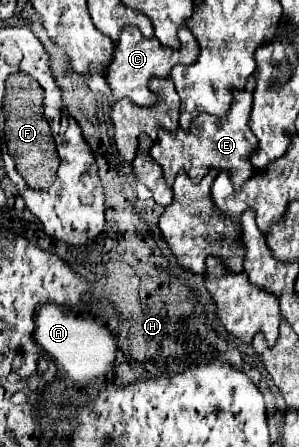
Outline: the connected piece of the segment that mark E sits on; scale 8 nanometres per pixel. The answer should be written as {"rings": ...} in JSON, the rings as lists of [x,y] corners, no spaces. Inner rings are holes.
{"rings":[[[250,77],[244,89],[234,89],[232,107],[224,119],[214,115],[198,115],[188,131],[182,127],[178,127],[174,133],[168,129],[158,131],[158,141],[152,145],[150,155],[162,165],[168,185],[172,185],[174,175],[180,171],[186,171],[186,175],[198,183],[210,167],[220,171],[228,169],[236,189],[240,189],[242,183],[252,177],[252,163],[248,163],[248,151],[256,147],[256,135],[252,135],[252,129],[248,127],[248,115],[252,111],[252,87],[256,87],[256,79]]]}

